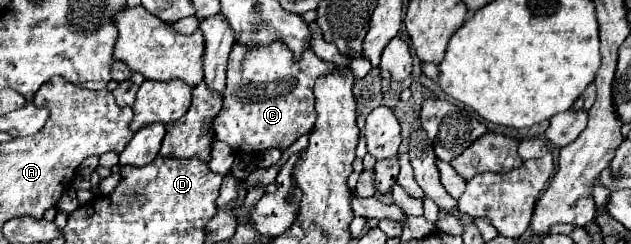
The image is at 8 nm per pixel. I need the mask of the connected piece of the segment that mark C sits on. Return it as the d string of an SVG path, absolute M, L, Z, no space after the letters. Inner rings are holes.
M234 43L228 59L228 81L222 99L222 109L216 117L214 131L216 137L232 147L232 151L240 157L258 155L266 149L278 147L288 149L300 135L306 135L314 129L316 111L314 111L314 85L322 75L336 71L334 63L322 61L314 55L314 51L306 51L300 63L292 63L292 53L284 47L284 43L272 43L268 47L254 47L252 51L244 51L238 43Z

